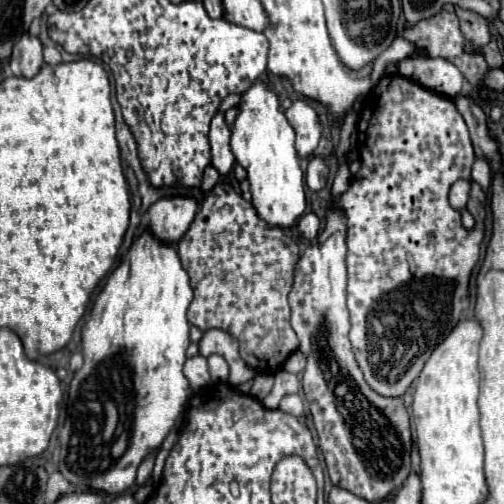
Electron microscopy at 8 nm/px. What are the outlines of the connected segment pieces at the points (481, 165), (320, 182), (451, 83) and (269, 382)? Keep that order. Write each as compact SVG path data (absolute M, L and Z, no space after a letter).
M476 159L474 161L474 165L472 165L472 179L476 183L480 183L480 187L484 191L488 191L488 187L490 187L490 167L488 167L486 159Z
M314 157L310 159L308 163L308 169L306 169L306 185L310 191L320 191L326 187L326 179L328 179L328 167L322 159Z
M414 51L410 57L400 61L398 73L448 97L462 93L464 77L460 69L448 59L434 59L426 55L426 51Z
M256 375L250 395L254 395L258 401L262 401L270 393L272 385L274 385L274 375Z

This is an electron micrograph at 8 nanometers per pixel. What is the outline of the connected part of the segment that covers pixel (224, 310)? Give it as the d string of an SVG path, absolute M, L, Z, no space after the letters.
M220 181L212 193L204 197L196 219L178 243L178 257L190 277L190 287L194 291L194 299L188 307L188 321L202 331L212 327L228 331L240 341L242 359L258 373L268 373L270 363L284 363L288 355L298 349L296 333L288 323L288 293L292 289L292 275L298 255L298 245L288 235L284 235L280 227L266 225L250 201Z

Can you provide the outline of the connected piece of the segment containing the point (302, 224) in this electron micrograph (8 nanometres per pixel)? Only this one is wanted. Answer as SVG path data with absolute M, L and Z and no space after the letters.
M306 213L304 217L300 217L298 221L298 231L304 239L316 239L318 231L320 231L320 219L314 213Z

